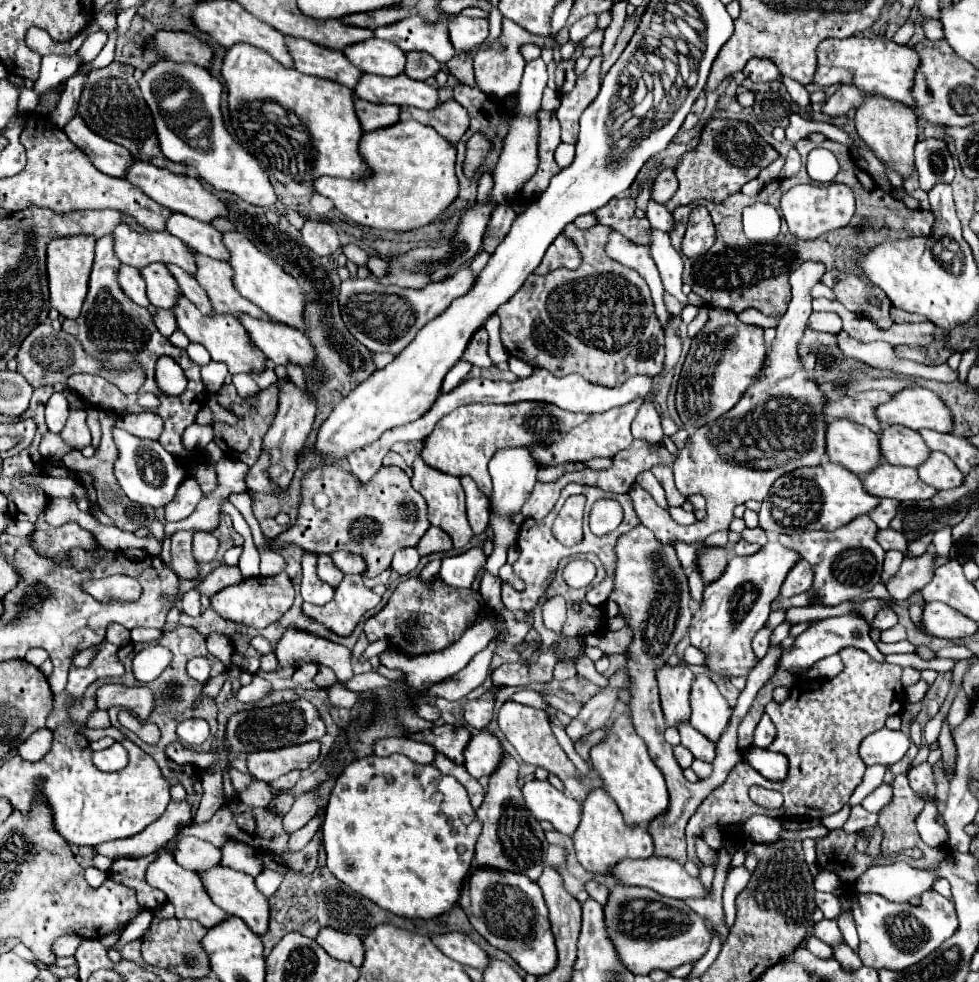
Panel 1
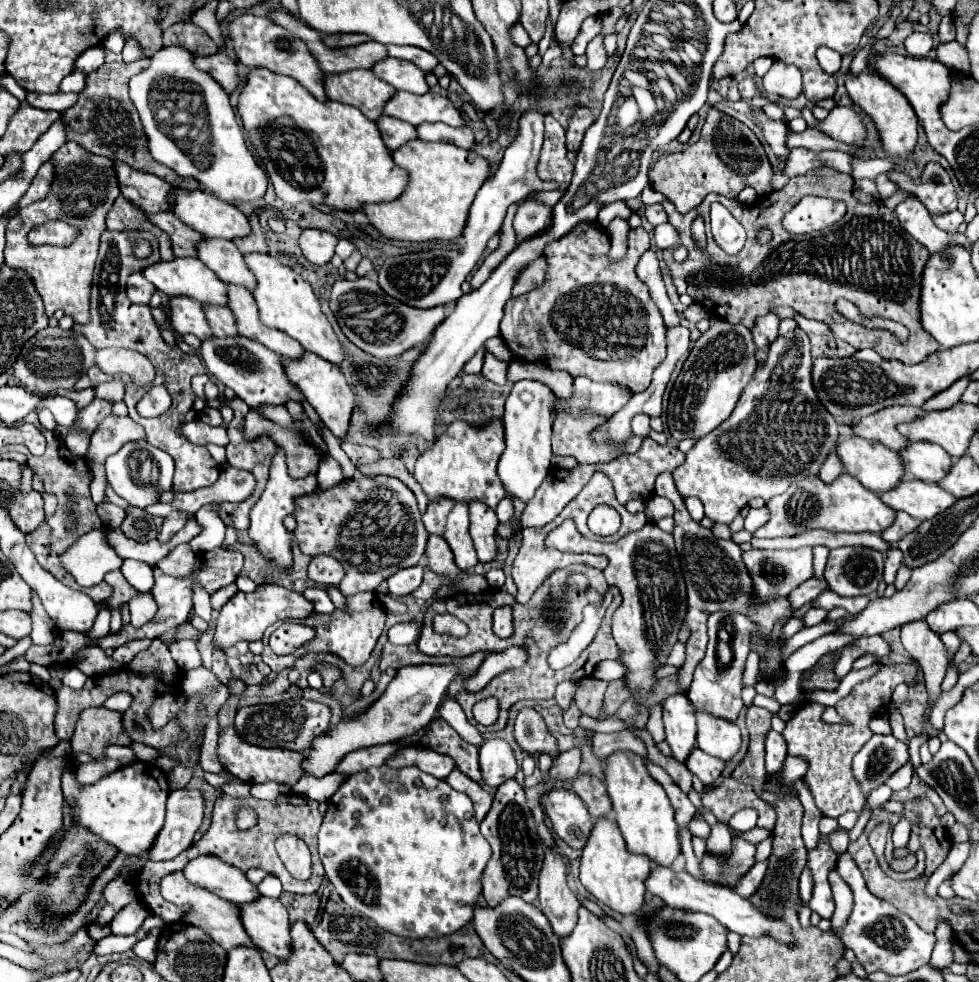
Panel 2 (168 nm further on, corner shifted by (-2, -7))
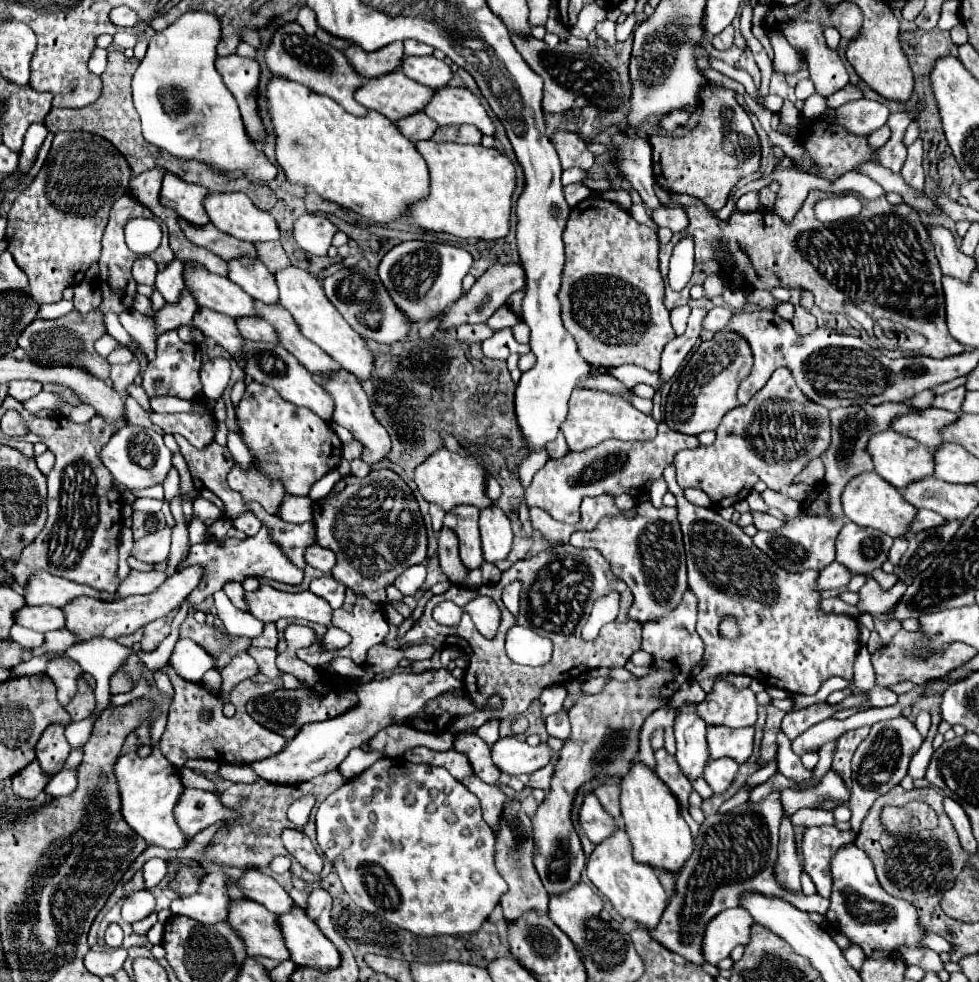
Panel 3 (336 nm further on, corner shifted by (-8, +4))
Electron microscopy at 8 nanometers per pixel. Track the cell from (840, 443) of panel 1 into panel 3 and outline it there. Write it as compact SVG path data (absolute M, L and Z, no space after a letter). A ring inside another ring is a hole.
M886 429L882 433L876 433L874 437L870 437L866 451L870 453L872 461L874 461L874 471L886 479L890 485L904 489L910 481L918 481L924 479L928 475L932 475L934 471L934 455L930 449L926 449L924 445L920 445L918 441L910 439L910 437L902 437L900 433Z

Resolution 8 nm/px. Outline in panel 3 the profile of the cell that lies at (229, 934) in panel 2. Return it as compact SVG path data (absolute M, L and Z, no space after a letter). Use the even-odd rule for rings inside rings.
M230 899L228 925L242 937L248 955L262 955L276 961L288 959L288 951L276 923L276 915L252 899Z

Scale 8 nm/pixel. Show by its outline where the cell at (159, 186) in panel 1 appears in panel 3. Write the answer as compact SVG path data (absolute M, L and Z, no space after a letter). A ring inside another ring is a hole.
M208 193L204 209L224 233L242 241L274 241L278 227L268 211L258 209L244 193Z

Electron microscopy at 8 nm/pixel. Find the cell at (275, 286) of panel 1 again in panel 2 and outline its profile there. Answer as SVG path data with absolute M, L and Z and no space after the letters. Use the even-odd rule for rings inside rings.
M248 254L246 264L252 268L252 272L258 278L256 292L252 292L252 294L256 298L260 318L264 320L264 324L286 332L288 336L298 340L306 352L312 352L312 354L320 356L322 360L328 360L328 362L340 366L344 360L342 344L336 338L328 318L320 310L320 304L312 292L312 286L306 280L302 280L292 268L274 260L270 254Z

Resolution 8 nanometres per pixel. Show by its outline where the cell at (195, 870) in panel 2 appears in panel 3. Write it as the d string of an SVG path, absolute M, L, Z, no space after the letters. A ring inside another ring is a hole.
M248 869L238 879L238 889L252 901L262 903L268 911L280 915L292 907L290 895L266 873L258 869Z

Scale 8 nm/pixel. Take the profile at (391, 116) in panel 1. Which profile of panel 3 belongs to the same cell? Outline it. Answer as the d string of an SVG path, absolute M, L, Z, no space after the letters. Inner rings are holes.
M414 113L410 117L402 117L402 121L396 121L396 127L406 139L414 143L414 141L430 139L432 133L438 129L438 123L426 117L424 113Z

